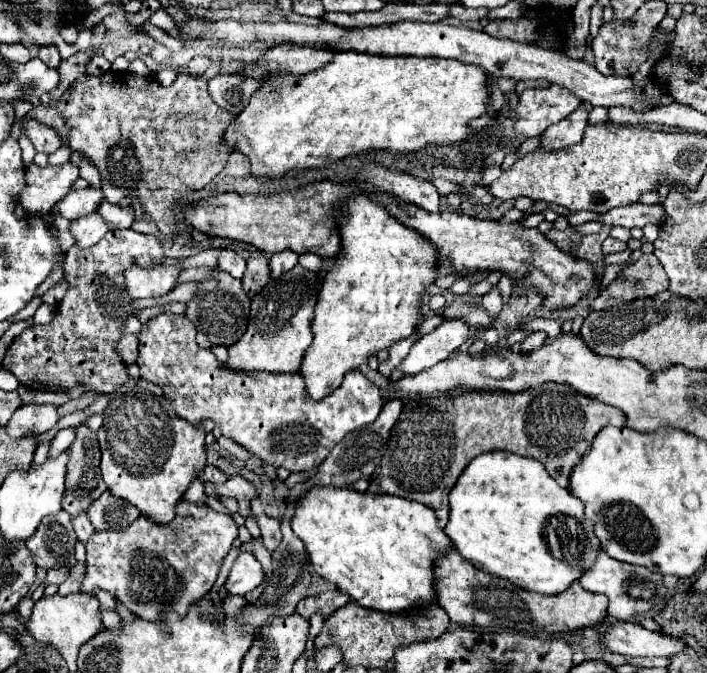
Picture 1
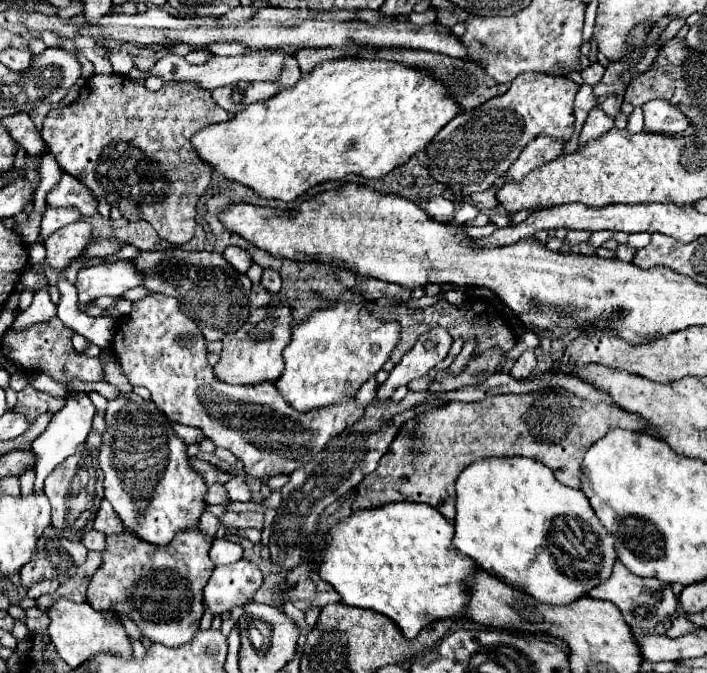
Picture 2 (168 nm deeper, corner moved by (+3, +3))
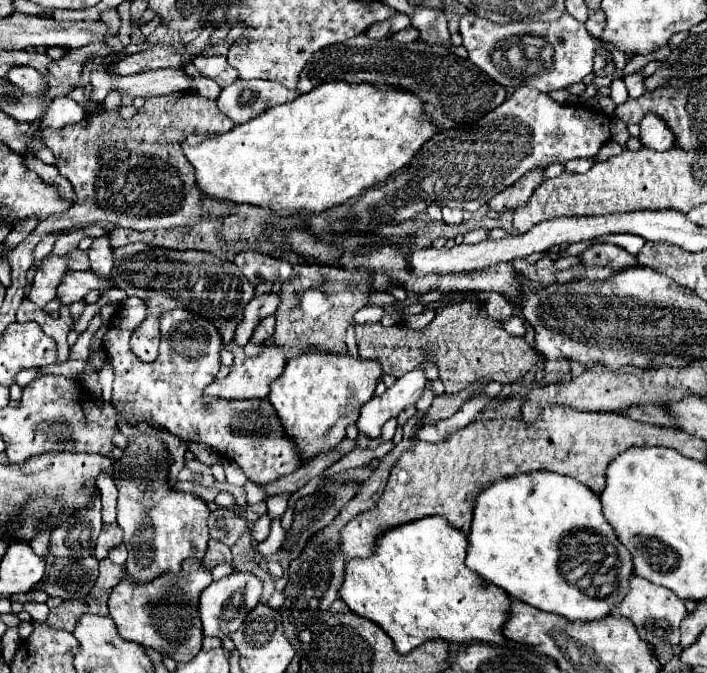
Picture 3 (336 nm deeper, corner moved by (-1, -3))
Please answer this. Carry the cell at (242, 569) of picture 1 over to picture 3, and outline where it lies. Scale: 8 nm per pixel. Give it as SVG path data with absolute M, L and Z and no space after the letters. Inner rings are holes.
M235 571L219 581L213 581L209 587L205 587L205 591L201 593L201 601L199 601L203 633L223 639L231 635L235 629L239 629L239 625L245 621L245 615L259 603L261 589L263 589L263 583L257 575L241 573L241 571Z

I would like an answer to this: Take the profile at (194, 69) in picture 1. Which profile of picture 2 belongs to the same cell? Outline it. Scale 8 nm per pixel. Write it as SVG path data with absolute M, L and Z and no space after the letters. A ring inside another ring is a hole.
M197 49L197 51L191 51L185 55L185 59L191 63L191 65L201 65L201 63L207 63L213 55L207 51L207 49Z

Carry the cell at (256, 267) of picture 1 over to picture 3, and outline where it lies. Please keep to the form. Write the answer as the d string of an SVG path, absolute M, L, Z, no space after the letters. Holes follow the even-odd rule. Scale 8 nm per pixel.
M269 315L263 321L259 321L259 325L255 327L253 337L251 337L251 343L263 343L263 341L271 339L273 331L275 331L275 315Z

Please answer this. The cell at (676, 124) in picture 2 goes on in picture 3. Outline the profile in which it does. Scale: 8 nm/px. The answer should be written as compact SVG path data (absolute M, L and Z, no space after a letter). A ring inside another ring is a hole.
M647 113L641 123L641 143L649 149L655 151L667 151L675 145L675 137L673 131L669 129L669 125L665 125L665 121L661 121L661 117Z

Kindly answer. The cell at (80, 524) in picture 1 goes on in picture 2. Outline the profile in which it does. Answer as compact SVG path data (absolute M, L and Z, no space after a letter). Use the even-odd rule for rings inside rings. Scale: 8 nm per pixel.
M89 531L81 541L83 541L83 545L87 547L87 549L91 549L91 551L103 551L105 549L105 535L103 533L97 533L97 531Z

